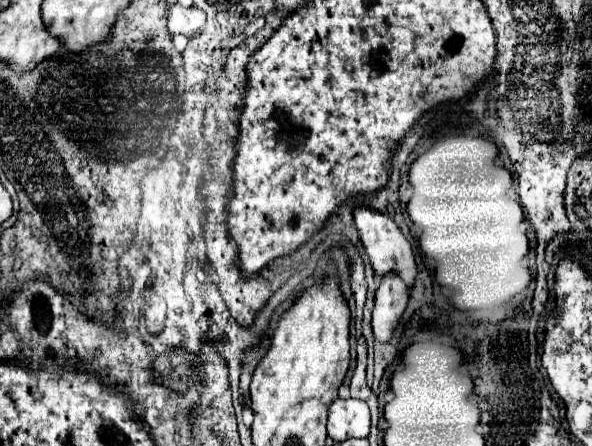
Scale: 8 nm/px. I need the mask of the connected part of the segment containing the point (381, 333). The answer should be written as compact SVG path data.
M386 276L380 280L376 290L376 304L372 312L372 332L382 344L390 342L404 310L408 304L408 288L396 276Z

